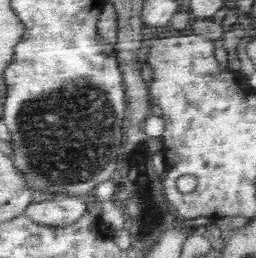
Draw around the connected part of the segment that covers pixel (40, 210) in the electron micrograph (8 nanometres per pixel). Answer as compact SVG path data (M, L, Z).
M59 194L56 198L28 205L23 214L41 224L67 226L87 213L84 197Z

